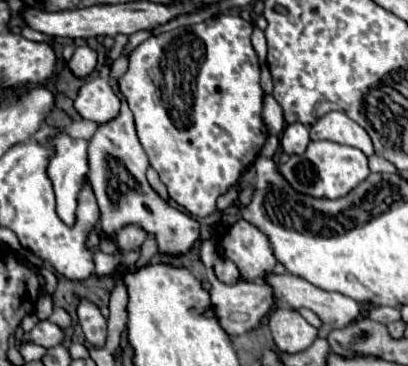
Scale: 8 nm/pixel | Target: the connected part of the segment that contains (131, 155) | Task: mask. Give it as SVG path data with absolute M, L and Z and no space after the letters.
M139 32L133 34L123 48L119 60L113 62L111 74L109 74L109 84L117 92L117 98L123 102L121 112L117 118L109 120L107 124L101 124L93 138L89 140L89 182L95 192L99 210L101 210L101 228L105 234L115 236L117 230L125 224L137 224L143 226L147 232L153 232L157 236L157 244L161 252L167 254L185 254L193 242L199 238L199 224L189 216L179 212L177 208L165 204L149 186L145 178L145 170L149 168L149 158L135 134L135 124L133 124L133 114L127 106L127 100L119 92L117 80L119 76L125 74L127 70L127 58L137 48L141 42L145 42L151 36L151 32Z

